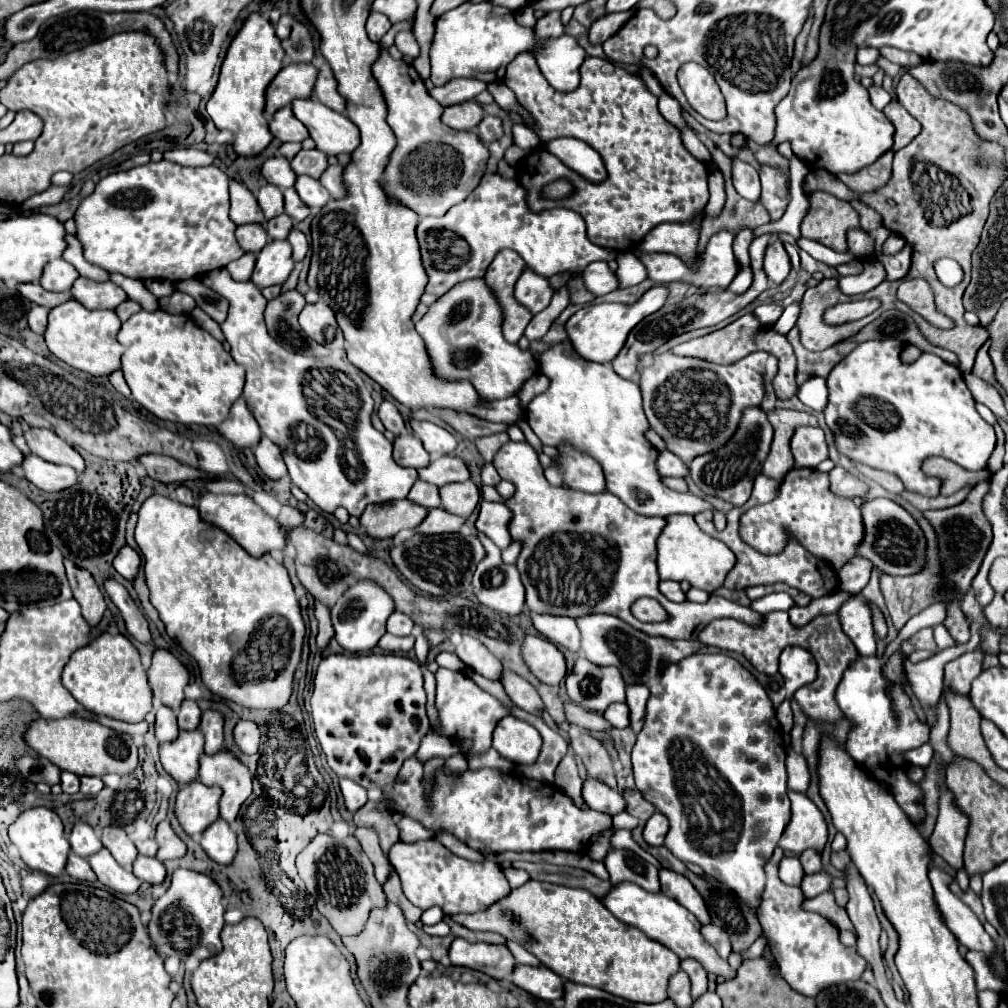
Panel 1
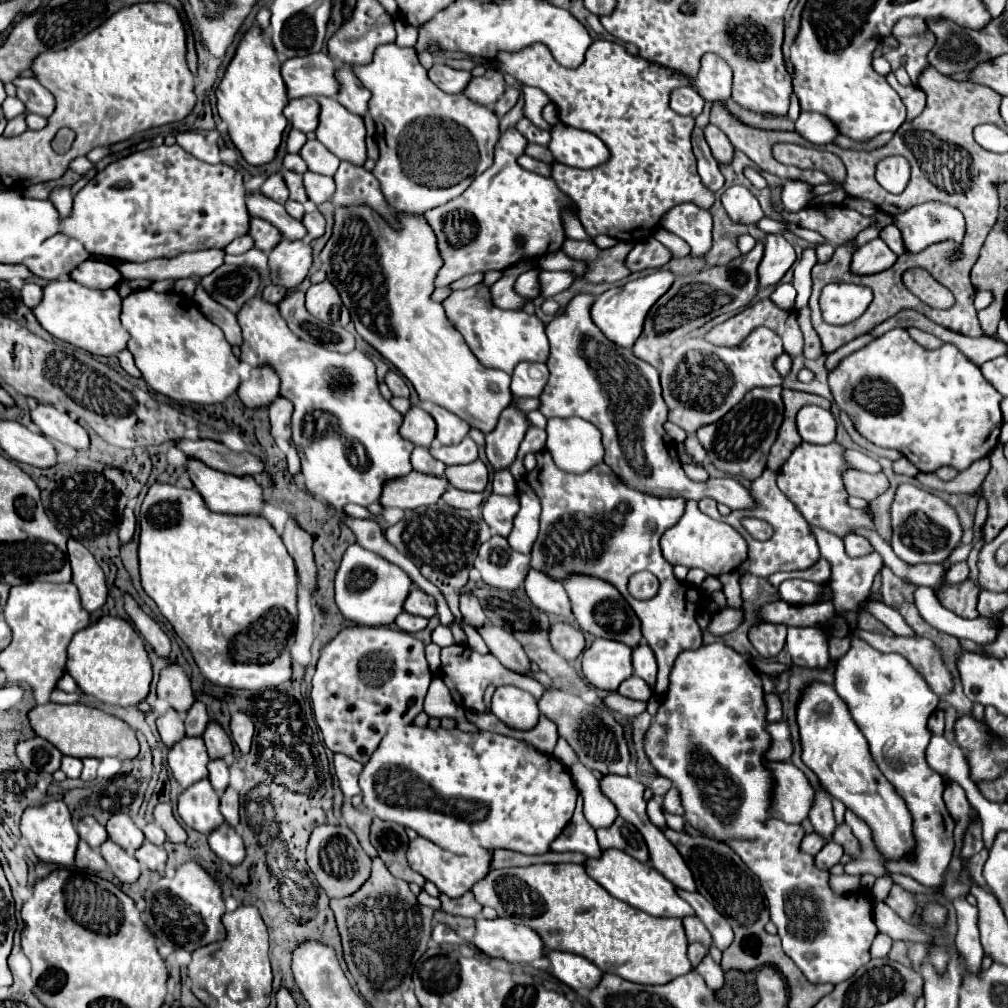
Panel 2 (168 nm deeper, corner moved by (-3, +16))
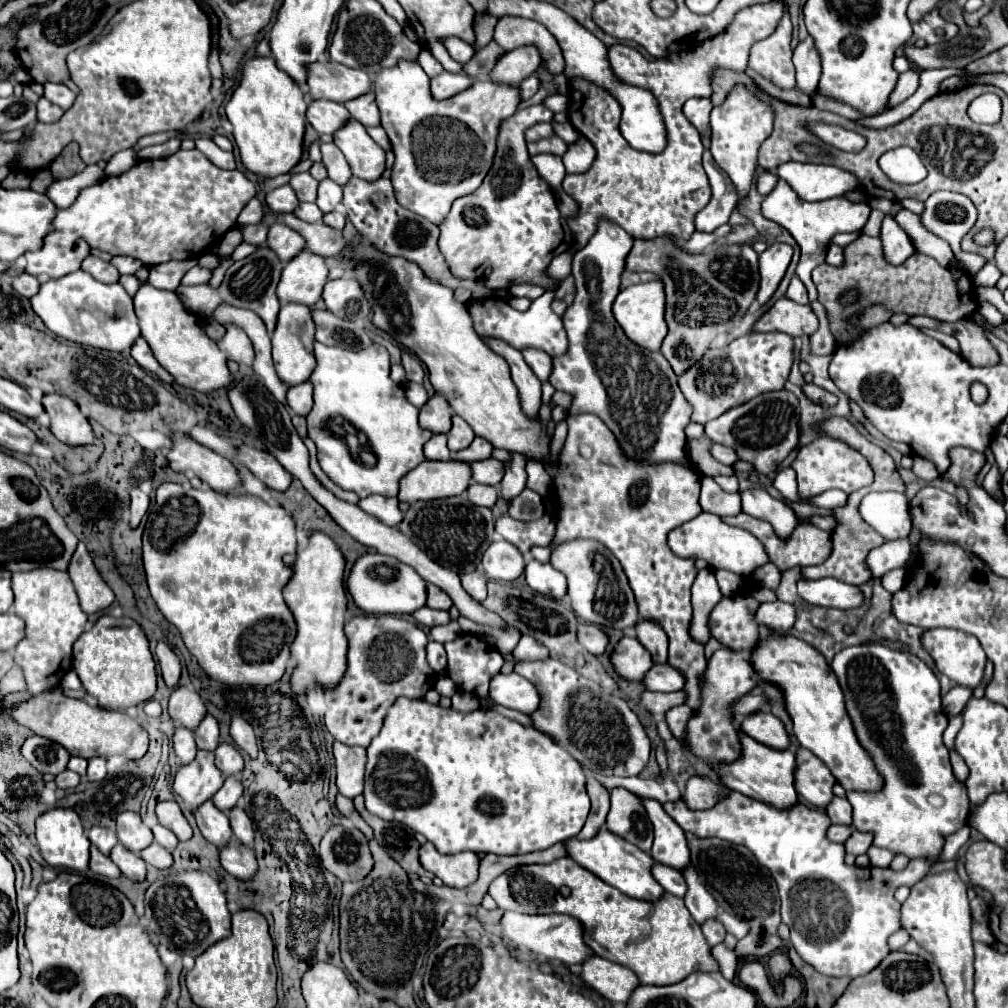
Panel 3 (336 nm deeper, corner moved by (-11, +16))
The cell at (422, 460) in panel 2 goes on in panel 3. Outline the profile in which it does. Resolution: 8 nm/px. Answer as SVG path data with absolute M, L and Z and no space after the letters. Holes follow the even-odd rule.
M434 434L424 446L424 454L428 460L448 460L450 450L446 446L446 434Z

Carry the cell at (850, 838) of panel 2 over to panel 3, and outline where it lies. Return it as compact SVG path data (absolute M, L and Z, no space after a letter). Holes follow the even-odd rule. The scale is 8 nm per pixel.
M834 796L834 800L826 808L826 814L832 820L832 824L844 824L848 828L854 828L854 824L852 824L852 808L850 808L850 802L846 798Z

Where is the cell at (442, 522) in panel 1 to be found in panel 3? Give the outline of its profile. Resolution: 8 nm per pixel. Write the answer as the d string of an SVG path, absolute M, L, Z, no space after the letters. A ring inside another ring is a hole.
M474 482L468 486L466 494L468 494L468 500L472 504L486 506L486 508L492 508L494 502L496 502L496 498L498 498L494 486L484 486L484 484L474 484Z

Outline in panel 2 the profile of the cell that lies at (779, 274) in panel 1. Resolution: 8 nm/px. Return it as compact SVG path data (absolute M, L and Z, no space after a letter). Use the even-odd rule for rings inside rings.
M768 234L764 242L764 258L758 266L758 286L766 288L776 284L794 264L794 260L794 248L786 238L782 234Z

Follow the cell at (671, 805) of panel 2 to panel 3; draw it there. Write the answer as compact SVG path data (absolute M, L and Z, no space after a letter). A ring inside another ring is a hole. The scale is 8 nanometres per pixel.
M692 776L688 780L688 784L686 784L682 800L692 810L708 810L724 794L726 794L726 790L724 790L724 786L720 782L716 782L712 778L704 778L704 776Z

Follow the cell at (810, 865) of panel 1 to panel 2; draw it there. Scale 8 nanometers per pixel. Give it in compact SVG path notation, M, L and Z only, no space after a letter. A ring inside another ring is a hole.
M822 786L814 790L814 804L808 812L808 818L814 826L814 832L822 832L822 836L830 840L830 832L836 828L836 820L832 810L832 796Z

